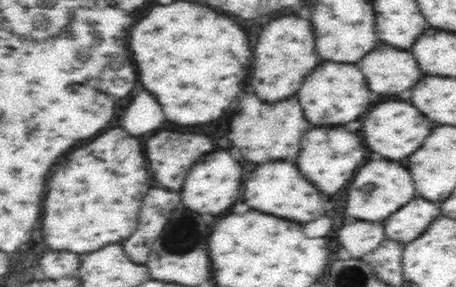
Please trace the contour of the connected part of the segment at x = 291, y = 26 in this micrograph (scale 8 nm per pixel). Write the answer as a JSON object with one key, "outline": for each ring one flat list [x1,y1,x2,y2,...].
{"outline":[[281,16,263,26,259,34,259,40,253,48,253,72,249,86,265,102,285,100,301,88,305,74,309,74,319,62,321,60,315,50,315,34,311,22,299,16]]}

